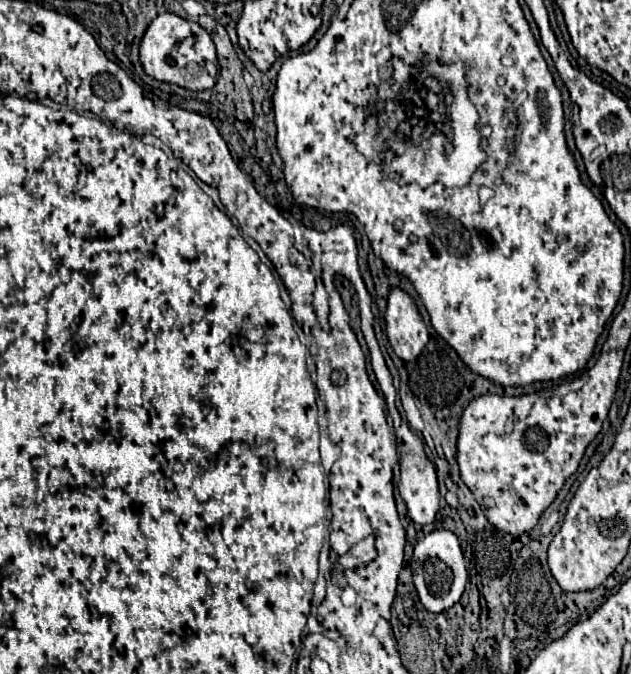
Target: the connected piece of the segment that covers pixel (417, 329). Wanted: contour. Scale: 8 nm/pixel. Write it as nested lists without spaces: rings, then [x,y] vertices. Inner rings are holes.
[[[393,288],[389,294],[385,324],[387,338],[401,360],[415,360],[430,340],[415,302],[399,288]]]

